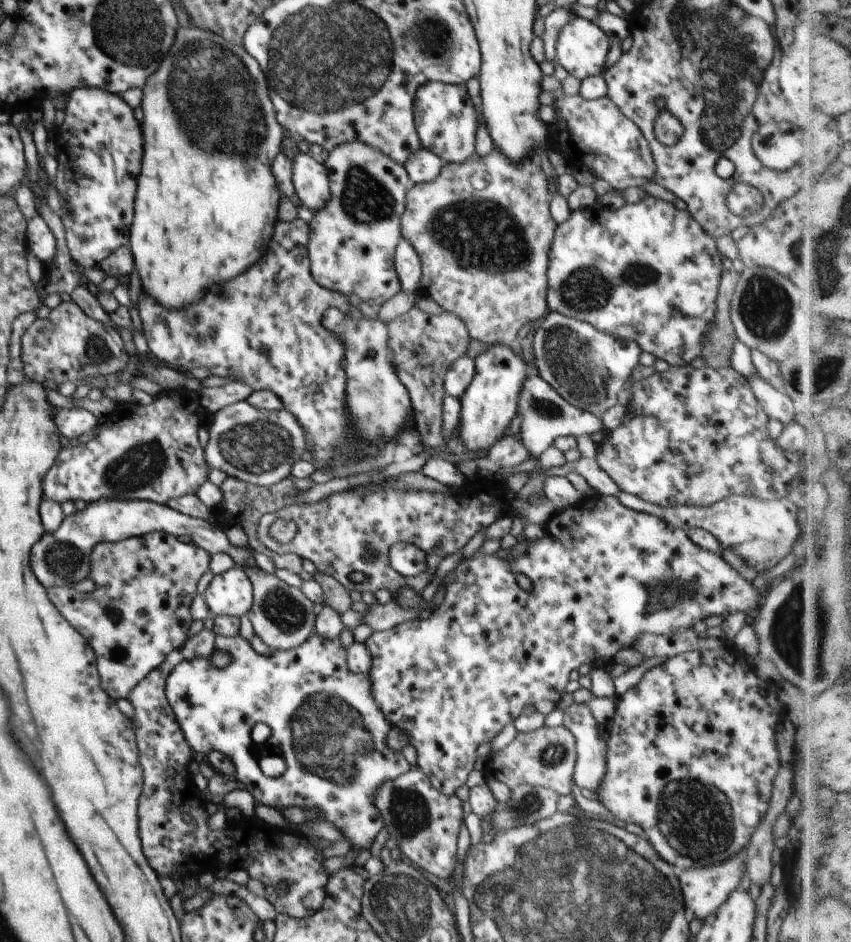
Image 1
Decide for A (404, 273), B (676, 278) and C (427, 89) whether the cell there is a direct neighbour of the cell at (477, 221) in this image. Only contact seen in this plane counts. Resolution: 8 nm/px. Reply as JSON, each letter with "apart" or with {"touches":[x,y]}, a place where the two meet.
{"A":{"touches":[418,258]},"B":{"touches":[547,269]},"C":{"touches":[459,162]}}

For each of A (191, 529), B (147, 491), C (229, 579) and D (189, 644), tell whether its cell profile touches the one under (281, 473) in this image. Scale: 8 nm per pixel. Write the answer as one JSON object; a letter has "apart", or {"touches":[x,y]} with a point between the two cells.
{"A":"apart","B":{"touches":[204,458]},"C":"apart","D":"apart"}

